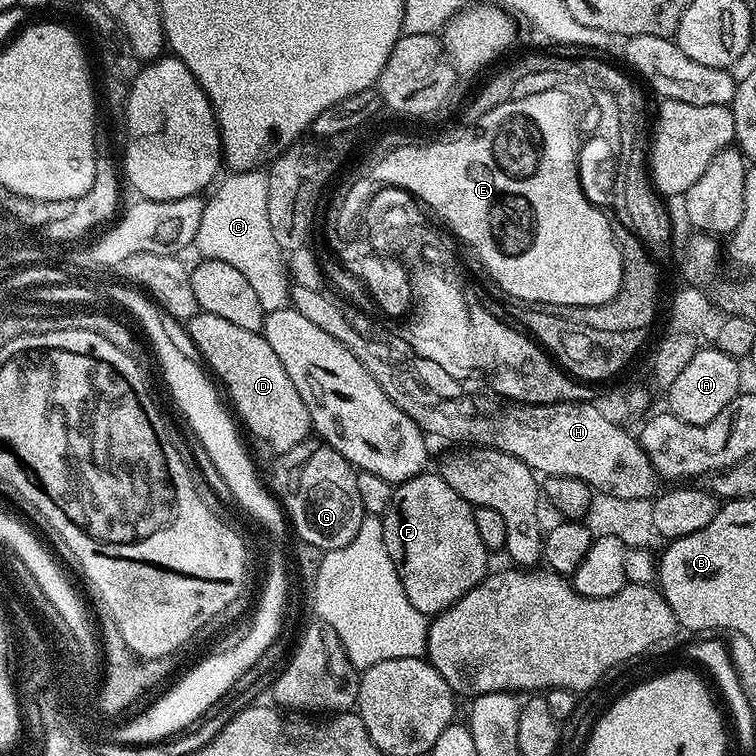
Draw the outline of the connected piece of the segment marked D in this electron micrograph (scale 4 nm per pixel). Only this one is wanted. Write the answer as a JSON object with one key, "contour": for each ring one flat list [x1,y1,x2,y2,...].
{"contour":[[202,311,196,312,194,318,186,321,186,328,189,338,196,343,197,350,204,355,203,363,210,369,211,375,220,384,224,383,224,388,236,407,235,415,244,428,248,427,277,454,289,452,294,446,309,439,313,431,310,410,306,402,302,402,298,386,290,382,286,366,282,366,278,354,274,354,274,346,266,342,263,334,234,326,234,322,218,318,218,314]]}

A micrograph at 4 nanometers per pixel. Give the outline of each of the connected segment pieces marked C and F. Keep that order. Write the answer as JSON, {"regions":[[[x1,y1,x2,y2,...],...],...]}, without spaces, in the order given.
{"regions":[[[267,171,232,172,226,176,215,185,213,196,207,197,195,247,200,248,201,257,225,260,242,270,250,278,250,286,258,293,258,302,262,302,265,313,289,307,289,265,285,252,274,242,274,230,270,230,270,214,266,210,266,198,270,194]],[[425,470,392,489,392,501,382,517,386,550,397,568,398,578,414,608,427,618,435,618,458,602,489,575,490,553,474,526,473,506,463,500,435,471]]]}

